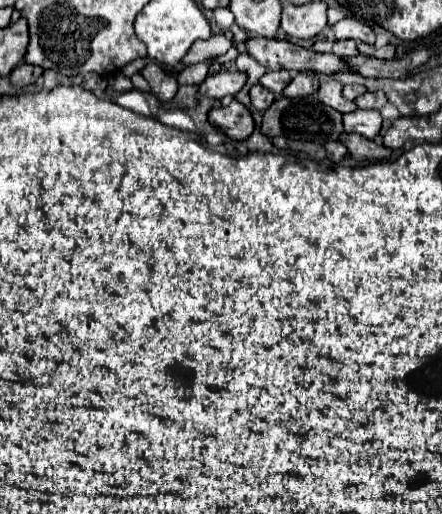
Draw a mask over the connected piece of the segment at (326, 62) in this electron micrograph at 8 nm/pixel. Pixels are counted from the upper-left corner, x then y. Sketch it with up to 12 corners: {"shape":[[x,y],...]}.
{"shape":[[287,40],[245,42],[267,70],[335,74],[343,58],[319,54]]}

